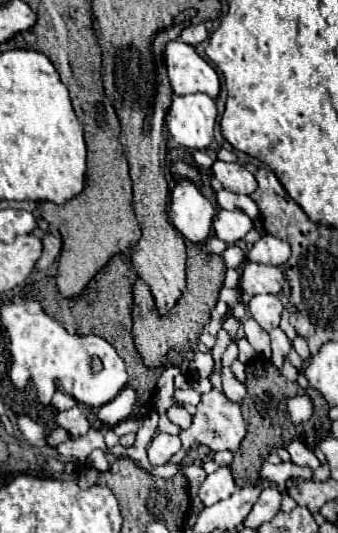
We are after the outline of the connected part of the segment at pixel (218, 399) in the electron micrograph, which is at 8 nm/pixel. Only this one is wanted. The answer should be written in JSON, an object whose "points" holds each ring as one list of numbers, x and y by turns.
{"points":[[210,390,208,394,202,394,202,400,200,404,196,406,198,412,192,420,192,426,182,430,180,432,180,438,182,438,182,450,178,450,170,462,172,464,180,464,182,458,196,446,200,444,206,444,212,452,218,452,218,450,230,450,230,452,236,452,242,438,246,436,246,424,244,424,244,418,242,418,242,410,240,410,240,404,238,402,230,402,224,392,218,392,218,390]]}

